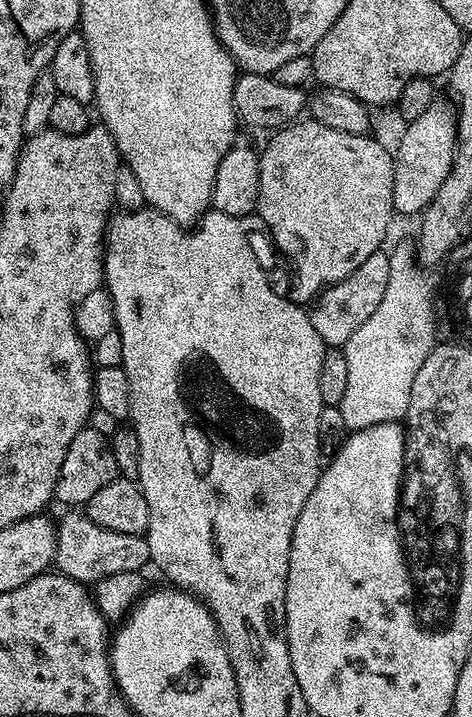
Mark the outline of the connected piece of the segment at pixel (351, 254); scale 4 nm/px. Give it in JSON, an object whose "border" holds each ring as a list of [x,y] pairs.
{"border":[[[301,118],[286,127],[273,131],[268,145],[260,152],[260,193],[258,220],[268,227],[272,240],[284,251],[284,256],[296,267],[296,285],[290,296],[304,306],[315,301],[325,288],[345,280],[370,254],[385,247],[388,227],[392,224],[394,209],[394,156],[372,140],[371,135],[346,134],[330,130],[311,118]]]}

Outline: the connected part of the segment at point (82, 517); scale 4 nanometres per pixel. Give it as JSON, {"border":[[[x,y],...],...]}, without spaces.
{"border":[[[72,510],[69,516],[59,517],[56,530],[55,567],[60,575],[68,576],[85,586],[119,572],[143,573],[150,564],[150,546],[144,536],[118,534],[118,530],[106,530],[98,526],[83,511]]]}

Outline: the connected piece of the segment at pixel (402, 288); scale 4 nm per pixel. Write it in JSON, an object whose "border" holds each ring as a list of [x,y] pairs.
{"border":[[[400,244],[391,249],[388,261],[390,282],[386,282],[382,303],[342,345],[348,385],[338,407],[349,430],[403,421],[403,416],[409,415],[414,378],[438,343],[432,288],[424,277],[425,269],[418,266],[413,245]]]}

